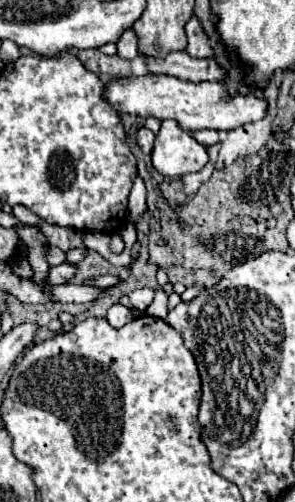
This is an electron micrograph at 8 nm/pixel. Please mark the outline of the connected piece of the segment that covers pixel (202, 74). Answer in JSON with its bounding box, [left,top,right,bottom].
[144,52,228,80]

